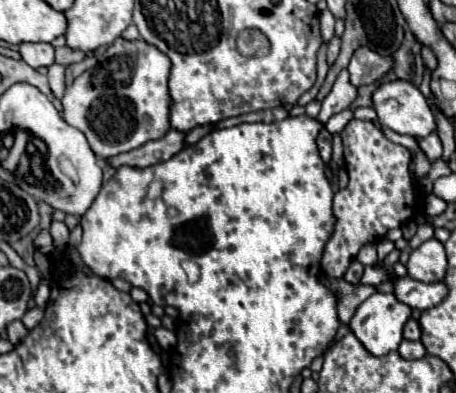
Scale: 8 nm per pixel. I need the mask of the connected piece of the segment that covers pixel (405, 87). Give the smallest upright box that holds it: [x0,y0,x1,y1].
[373,81,437,139]

